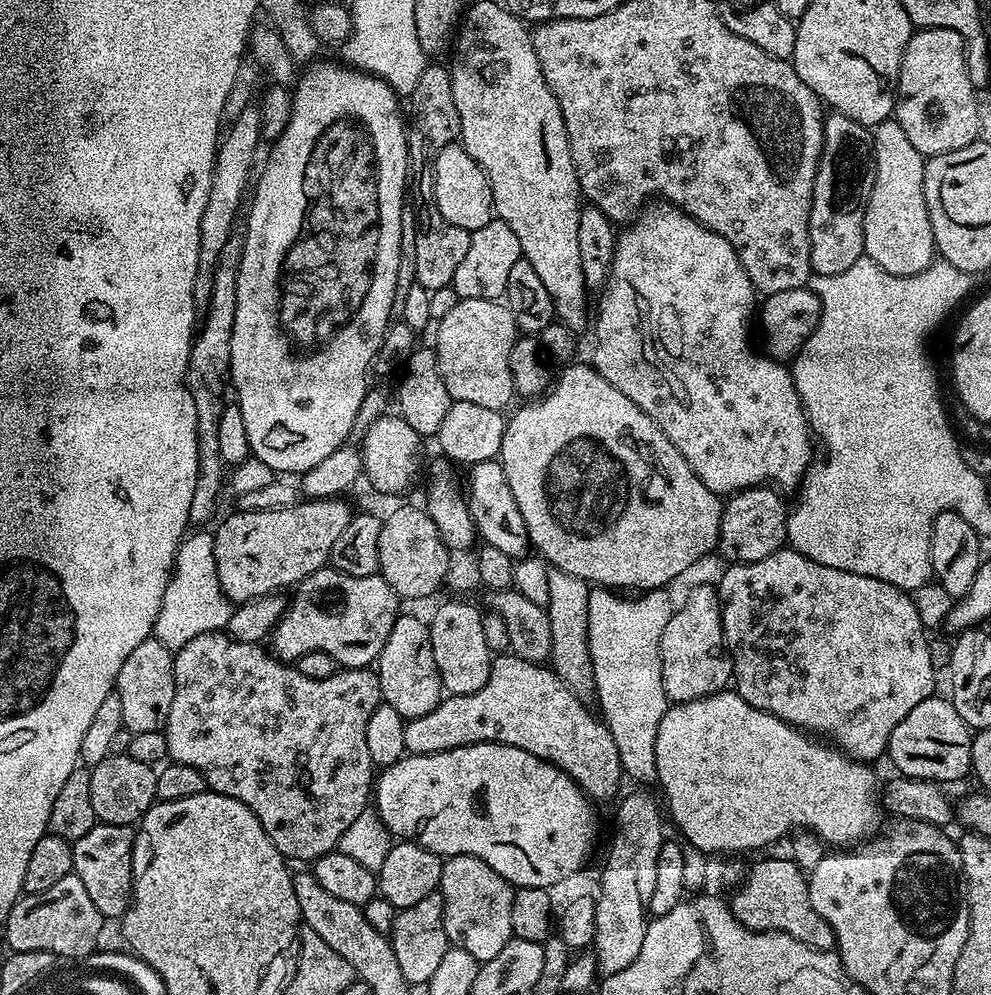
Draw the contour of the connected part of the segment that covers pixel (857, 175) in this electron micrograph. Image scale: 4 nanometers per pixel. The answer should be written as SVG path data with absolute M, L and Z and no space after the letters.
M829 111L824 118L824 145L820 151L820 165L816 171L816 181L812 191L810 210L810 262L816 276L842 274L849 266L854 266L864 256L864 215L870 202L870 190L874 190L876 163L874 162L874 142L870 129L846 118L846 114Z

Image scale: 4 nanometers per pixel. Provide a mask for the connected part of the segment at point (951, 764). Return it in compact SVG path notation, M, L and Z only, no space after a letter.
M939 694L927 696L890 734L886 753L892 759L895 771L911 780L960 780L972 772L972 737L973 729L962 720L952 701Z

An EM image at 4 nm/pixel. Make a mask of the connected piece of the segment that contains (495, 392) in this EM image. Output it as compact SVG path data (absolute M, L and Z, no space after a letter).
M460 299L436 325L438 370L453 401L472 402L499 412L514 400L510 350L518 338L514 314L500 300Z

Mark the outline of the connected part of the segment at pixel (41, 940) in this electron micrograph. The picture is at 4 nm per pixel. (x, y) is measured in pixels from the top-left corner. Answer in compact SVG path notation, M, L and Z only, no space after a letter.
M73 874L62 878L62 882L50 886L50 890L21 895L10 910L2 926L2 932L12 952L38 950L48 952L54 958L60 956L88 958L97 951L100 923L102 917L98 906L94 906L90 894L86 894L86 886L82 886L82 878Z

